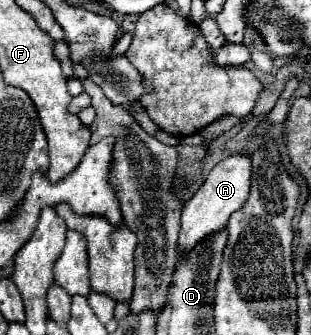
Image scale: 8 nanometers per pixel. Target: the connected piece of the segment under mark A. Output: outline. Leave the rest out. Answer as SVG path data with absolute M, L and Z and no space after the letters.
M242 150L240 154L226 156L222 162L218 162L210 170L208 178L198 188L198 192L184 204L182 228L180 228L180 236L178 236L178 250L188 252L198 242L202 242L206 236L224 228L228 224L230 214L244 206L244 202L250 194L250 184L252 184L252 162L250 162L250 154L246 150Z

